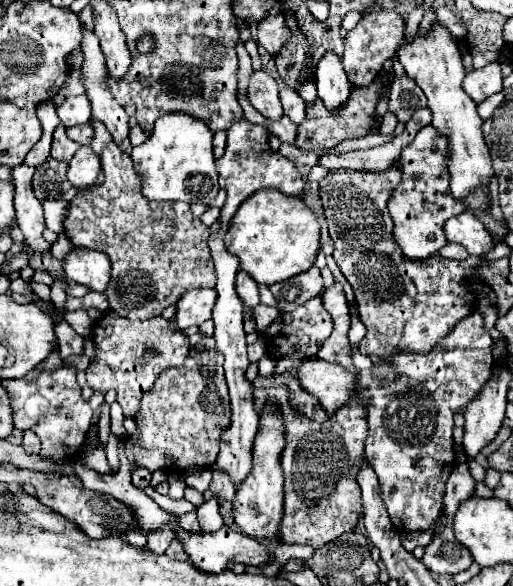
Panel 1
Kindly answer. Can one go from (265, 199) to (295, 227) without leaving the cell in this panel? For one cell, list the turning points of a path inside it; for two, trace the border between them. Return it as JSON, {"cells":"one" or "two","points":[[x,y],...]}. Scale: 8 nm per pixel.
{"cells":"one","points":[[274,219]]}

